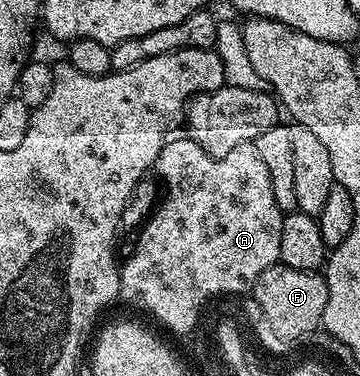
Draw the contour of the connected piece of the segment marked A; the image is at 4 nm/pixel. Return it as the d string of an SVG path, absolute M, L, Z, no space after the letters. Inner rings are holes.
M188 136L173 138L171 137L163 145L156 163L156 174L159 174L166 181L166 199L163 200L162 207L147 220L146 227L139 232L138 243L135 244L134 251L130 254L130 259L121 263L121 297L145 303L145 306L149 306L149 308L154 310L154 313L158 314L159 318L165 318L166 323L176 328L176 331L183 333L187 327L190 327L190 323L196 323L200 319L202 305L209 298L214 298L217 294L242 294L245 290L247 293L260 276L260 272L279 265L280 228L282 227L284 211L278 207L276 199L272 197L272 180L268 180L268 172L264 169L264 164L260 161L260 156L257 154L253 142L245 142L238 145L237 148L232 148L232 152L228 152L228 156L213 158L208 152L204 152L204 148L200 148L200 144L196 144Z

